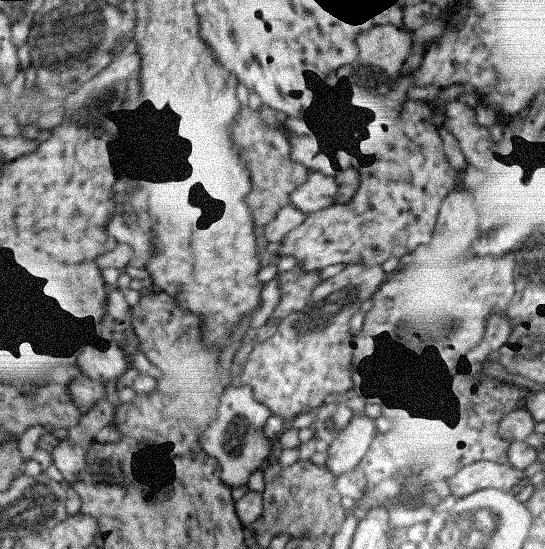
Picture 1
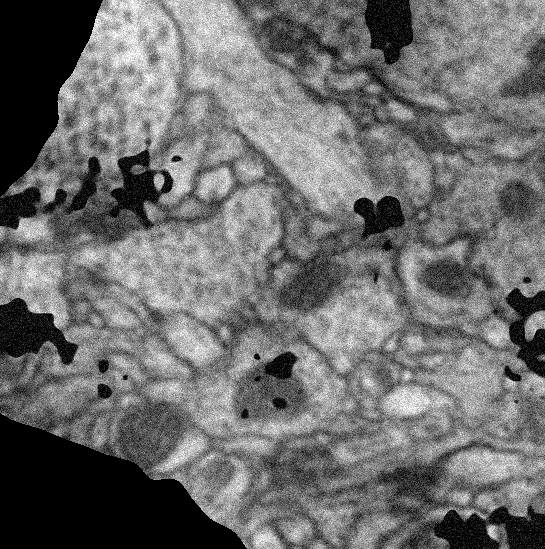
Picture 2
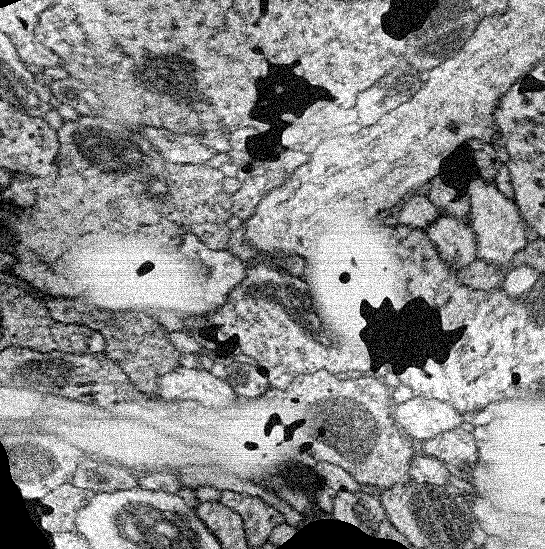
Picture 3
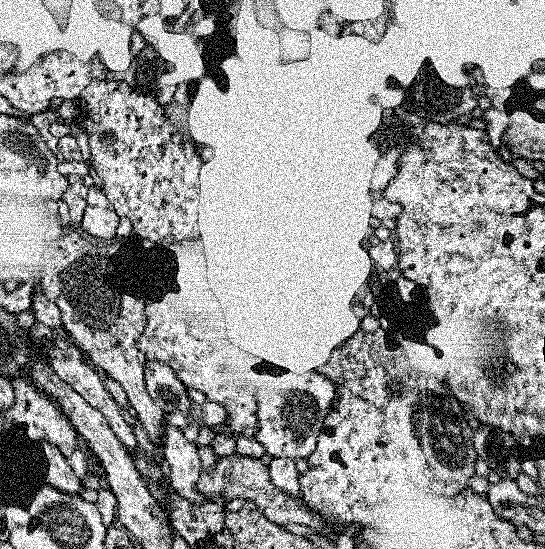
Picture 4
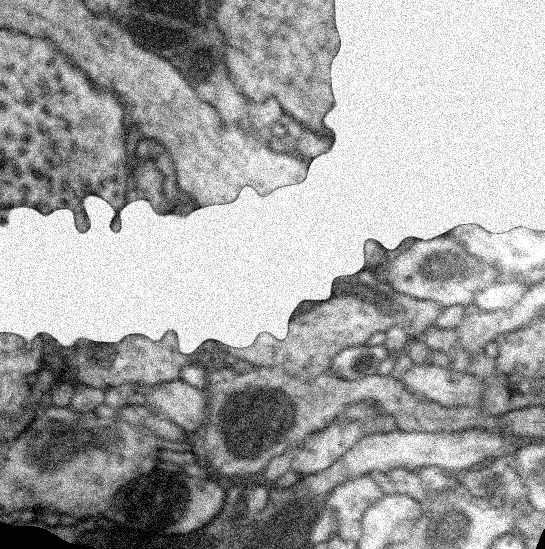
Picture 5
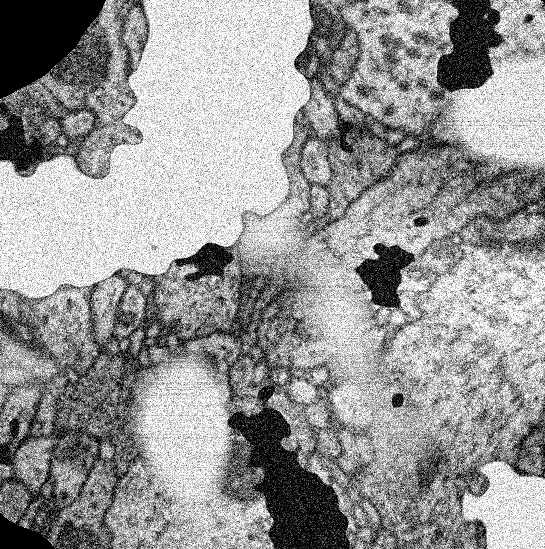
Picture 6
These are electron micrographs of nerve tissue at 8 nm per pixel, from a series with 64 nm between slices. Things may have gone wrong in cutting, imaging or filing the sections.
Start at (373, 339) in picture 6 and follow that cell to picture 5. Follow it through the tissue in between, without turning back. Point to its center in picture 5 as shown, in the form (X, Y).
(311, 145)

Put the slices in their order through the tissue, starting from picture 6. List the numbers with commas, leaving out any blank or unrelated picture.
6, 1, 2, 3, 4, 5

